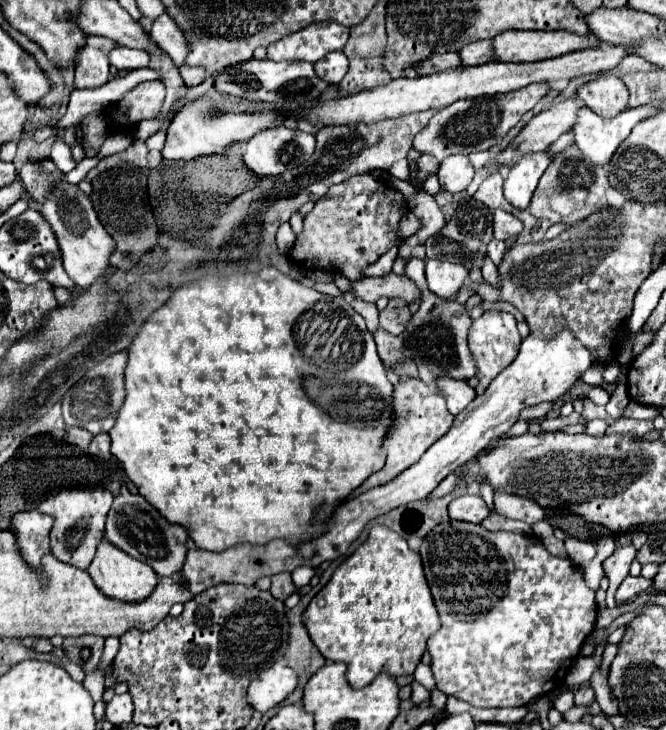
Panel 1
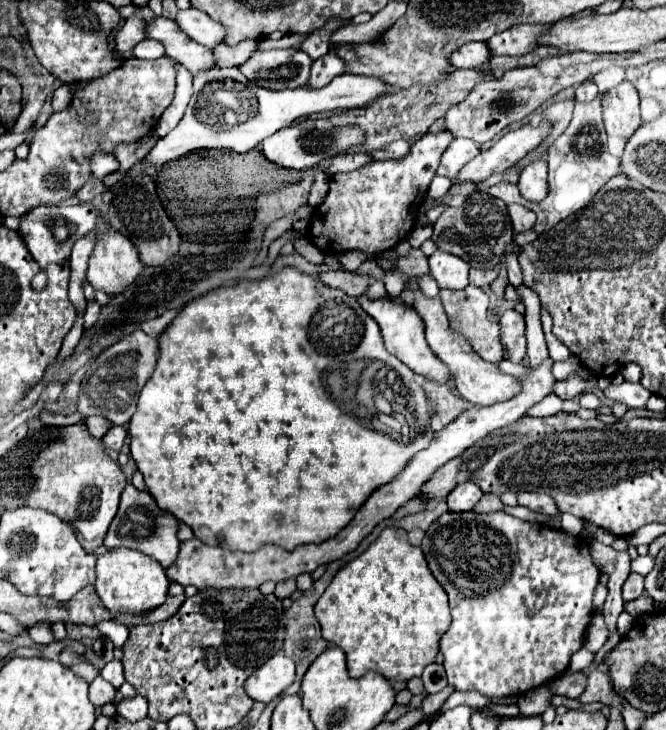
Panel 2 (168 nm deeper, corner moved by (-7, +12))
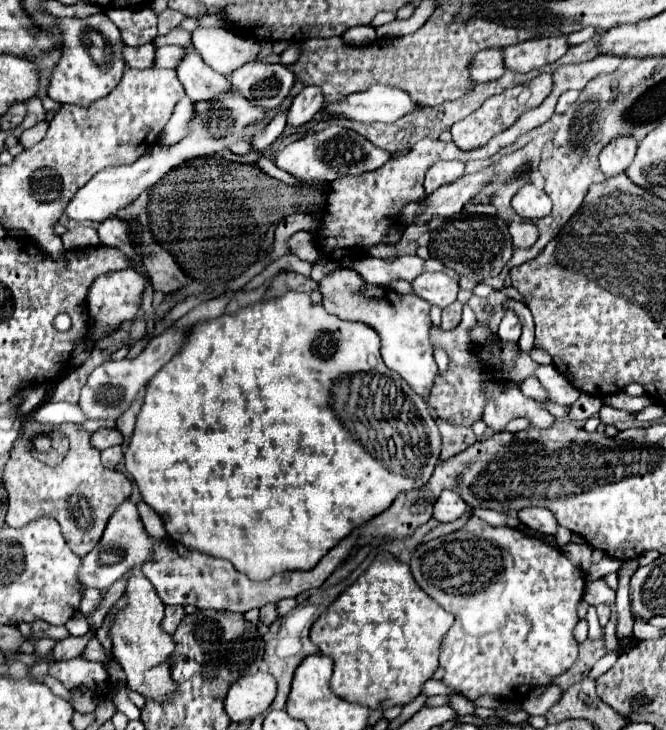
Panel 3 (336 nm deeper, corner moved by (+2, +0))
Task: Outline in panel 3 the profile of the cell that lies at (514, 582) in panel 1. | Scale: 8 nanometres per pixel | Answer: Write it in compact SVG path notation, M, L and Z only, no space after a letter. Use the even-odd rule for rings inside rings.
M471 516L461 530L421 544L411 558L411 572L433 600L455 616L455 624L443 638L439 662L445 668L443 682L465 698L491 694L505 702L521 702L533 686L551 684L575 662L573 628L579 622L577 604L583 598L585 578L581 568L543 540L507 526L495 528Z

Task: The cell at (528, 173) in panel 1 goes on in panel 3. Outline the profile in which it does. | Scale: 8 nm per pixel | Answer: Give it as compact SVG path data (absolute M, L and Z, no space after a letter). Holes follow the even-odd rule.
M525 184L515 196L513 196L513 210L523 218L523 220L539 220L551 212L551 198L535 188L533 184Z

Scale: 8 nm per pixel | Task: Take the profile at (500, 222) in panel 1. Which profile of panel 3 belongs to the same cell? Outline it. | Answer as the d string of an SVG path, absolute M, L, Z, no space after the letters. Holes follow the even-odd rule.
M525 220L511 222L509 232L511 232L515 248L531 248L535 244L535 240L539 238L537 226L533 222L525 222Z

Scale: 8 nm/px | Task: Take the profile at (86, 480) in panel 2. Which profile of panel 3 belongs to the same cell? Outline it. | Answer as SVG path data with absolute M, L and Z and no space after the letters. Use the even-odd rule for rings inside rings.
M31 416L25 418L23 422L23 430L21 436L11 452L9 462L3 466L3 486L7 490L9 496L9 510L7 510L7 526L11 528L21 528L25 524L29 524L31 520L39 518L39 516L51 516L61 524L61 534L67 540L69 548L77 554L77 556L85 556L87 552L91 552L91 548L99 542L99 538L103 536L105 524L111 518L111 514L115 512L115 508L119 508L119 504L123 504L129 496L131 496L131 482L127 480L125 474L117 472L117 470L107 470L101 460L99 460L99 450L91 446L91 432L83 430L77 424L61 424L59 432L63 432L69 440L71 440L71 448L67 452L67 456L63 458L61 464L57 466L47 466L43 462L39 462L37 458L33 458L31 452L31 438L35 434L43 434L47 432L47 424L39 424L37 420L33 420Z

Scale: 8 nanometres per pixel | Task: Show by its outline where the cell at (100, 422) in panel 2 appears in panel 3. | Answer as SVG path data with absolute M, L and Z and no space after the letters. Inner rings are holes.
M113 428L113 430L97 430L93 436L91 436L91 444L99 450L105 450L109 446L117 446L117 444L123 444L123 434Z

